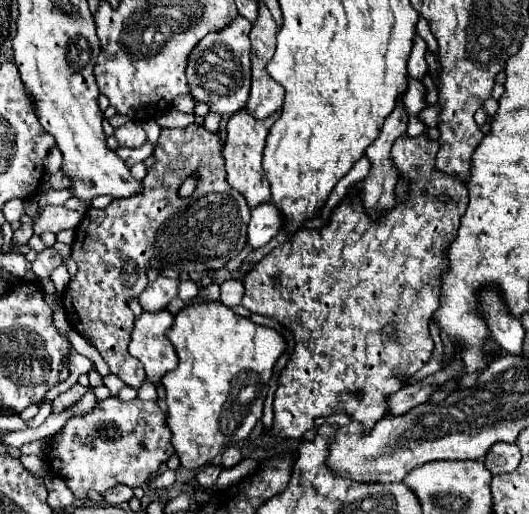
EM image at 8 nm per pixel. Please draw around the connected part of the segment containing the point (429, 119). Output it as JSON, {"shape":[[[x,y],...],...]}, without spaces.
{"shape":[[[439,104],[426,107],[419,115],[418,118],[426,125],[428,133],[426,134],[430,139],[437,140],[440,136],[438,130],[438,116]]]}

